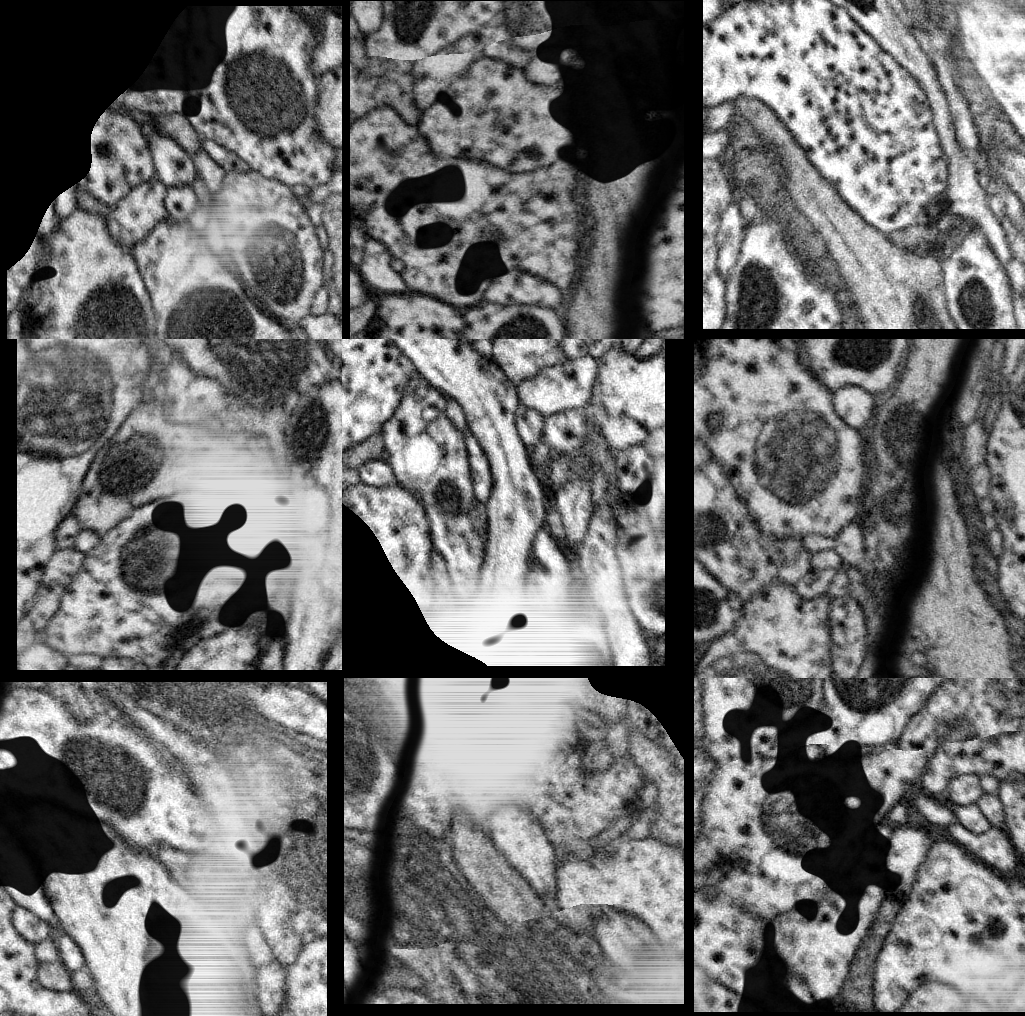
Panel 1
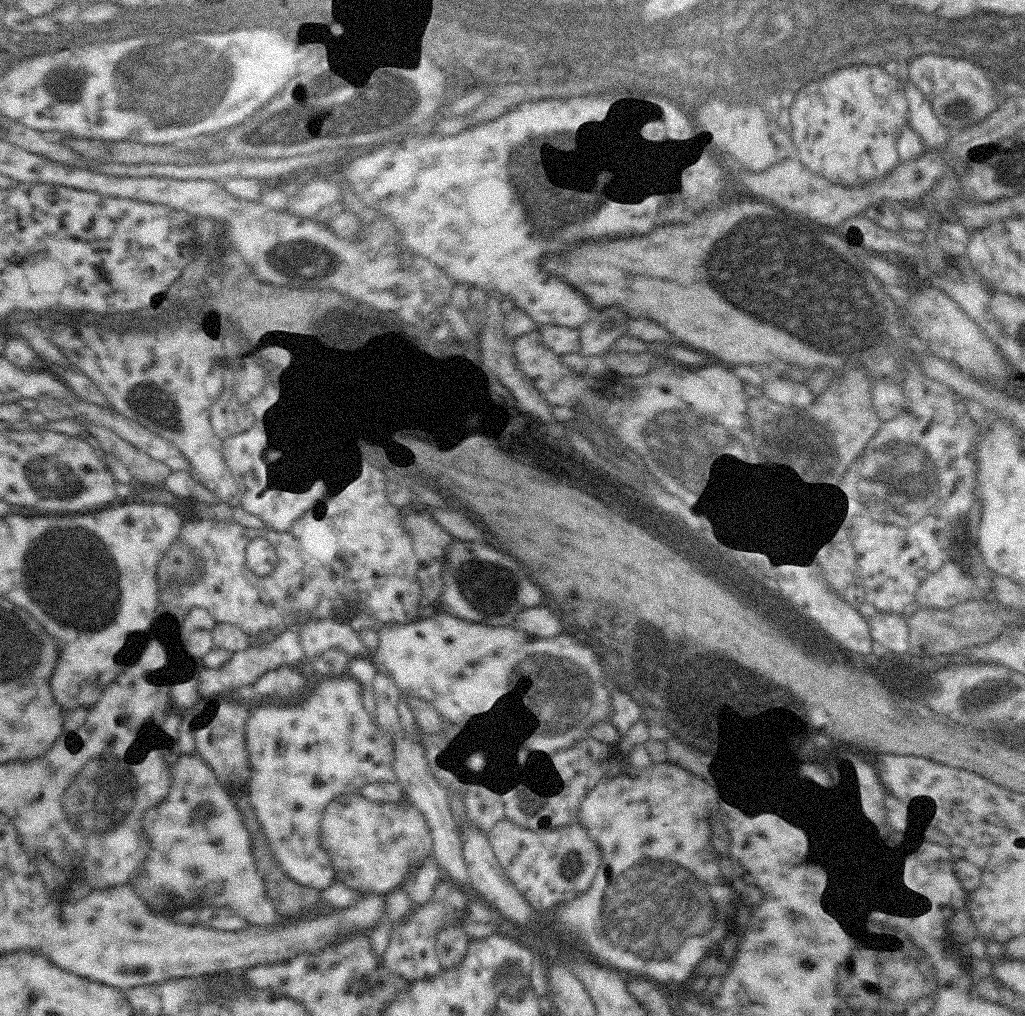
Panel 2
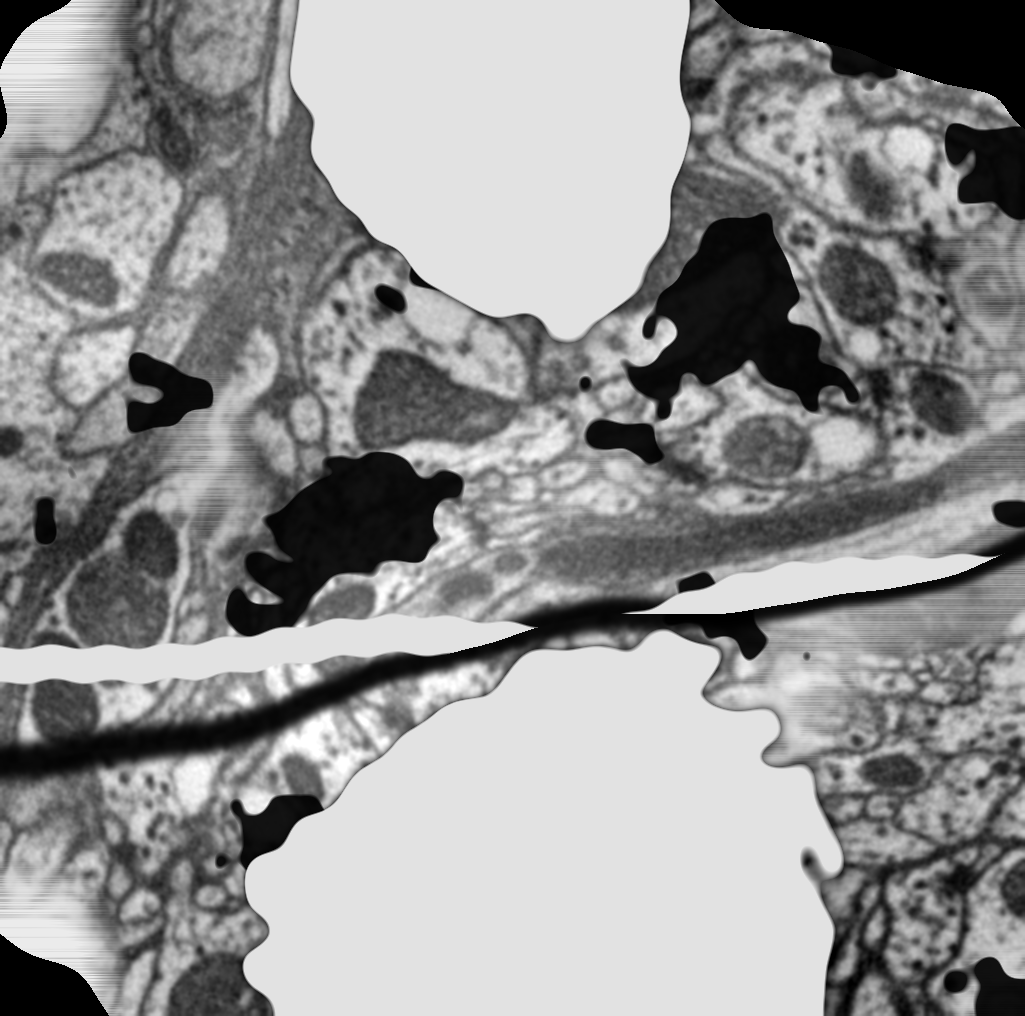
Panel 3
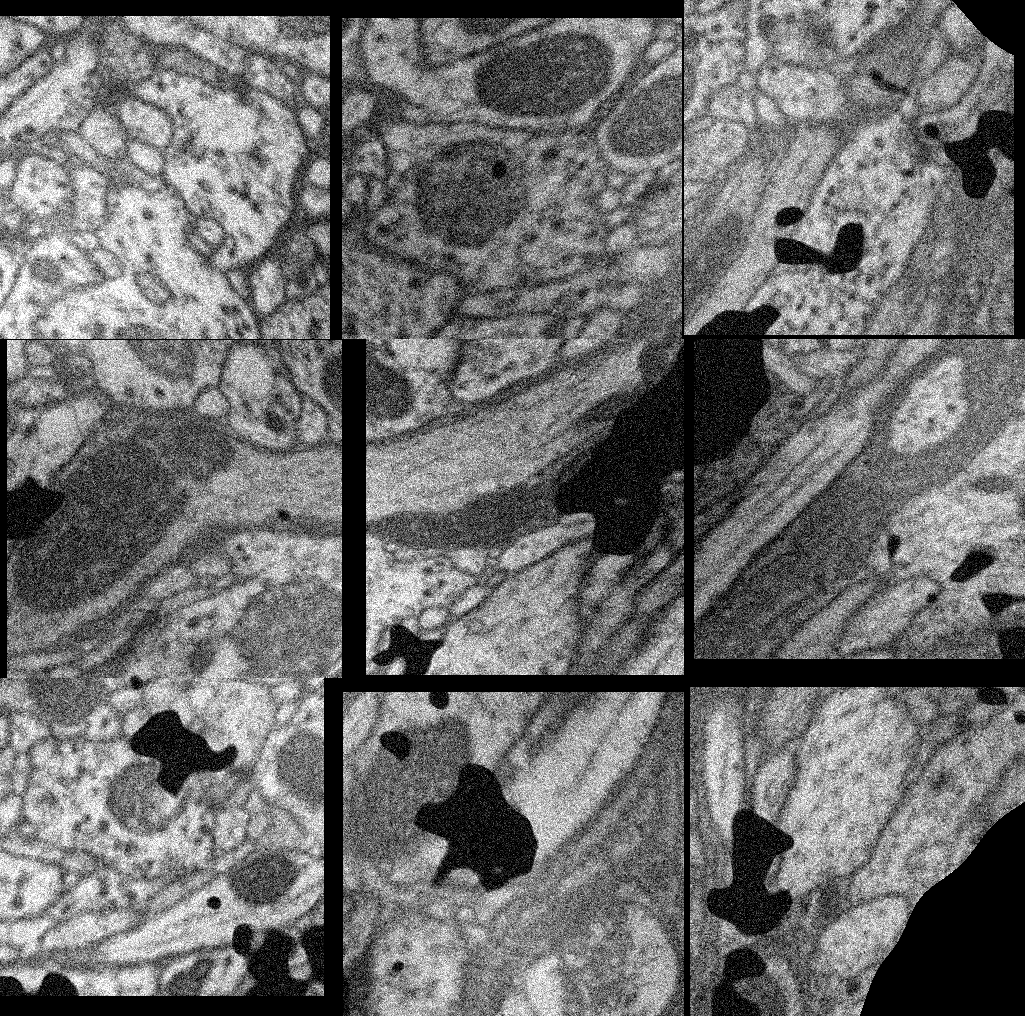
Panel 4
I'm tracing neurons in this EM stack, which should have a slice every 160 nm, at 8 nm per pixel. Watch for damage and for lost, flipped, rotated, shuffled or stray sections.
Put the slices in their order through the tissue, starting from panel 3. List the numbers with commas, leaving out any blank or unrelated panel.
3, 2, 1, 4

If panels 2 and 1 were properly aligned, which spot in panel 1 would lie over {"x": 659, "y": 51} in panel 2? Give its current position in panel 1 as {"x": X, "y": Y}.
{"x": 287, "y": 753}

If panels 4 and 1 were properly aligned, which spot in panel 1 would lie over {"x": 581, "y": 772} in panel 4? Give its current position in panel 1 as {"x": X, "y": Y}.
{"x": 184, "y": 807}

